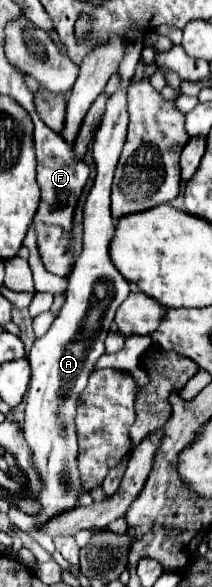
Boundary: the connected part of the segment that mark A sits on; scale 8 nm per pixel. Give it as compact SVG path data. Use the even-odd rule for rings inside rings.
M135 25L123 33L125 39L125 55L117 69L121 79L117 91L107 99L107 107L103 119L97 127L93 139L93 159L95 159L95 185L87 197L83 209L83 253L77 257L75 267L69 275L69 289L65 293L65 305L55 317L51 329L39 337L29 353L29 363L33 369L31 387L27 393L25 421L23 433L31 447L31 461L35 465L35 473L39 473L41 491L37 501L41 503L39 517L35 519L35 527L43 527L51 517L59 513L67 513L79 507L79 495L85 491L81 485L79 469L77 469L77 433L75 433L75 409L79 393L83 393L91 371L95 369L99 357L105 353L105 337L113 325L115 313L123 299L129 295L129 281L115 269L109 257L111 237L115 237L115 219L111 217L111 179L115 173L115 165L119 161L129 113L127 113L127 89L135 75L135 67L141 59L141 51L145 47L145 33L139 33Z

